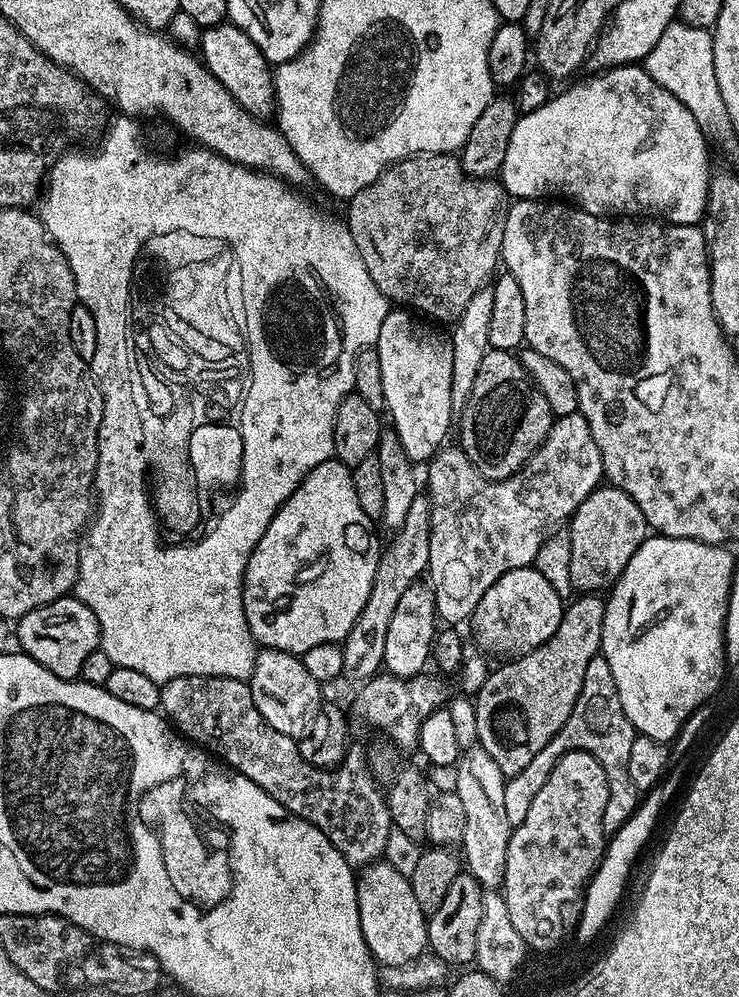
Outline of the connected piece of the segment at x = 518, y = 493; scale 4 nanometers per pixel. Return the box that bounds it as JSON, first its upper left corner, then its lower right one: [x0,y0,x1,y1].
[426,410,604,626]

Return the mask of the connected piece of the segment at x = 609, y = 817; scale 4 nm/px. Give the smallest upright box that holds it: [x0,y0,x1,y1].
[505,655,642,833]

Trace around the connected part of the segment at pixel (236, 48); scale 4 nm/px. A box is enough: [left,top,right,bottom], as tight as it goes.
[198,22,277,118]

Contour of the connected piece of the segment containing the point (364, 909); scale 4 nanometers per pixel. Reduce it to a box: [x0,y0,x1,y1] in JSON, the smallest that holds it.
[356,862,428,967]

